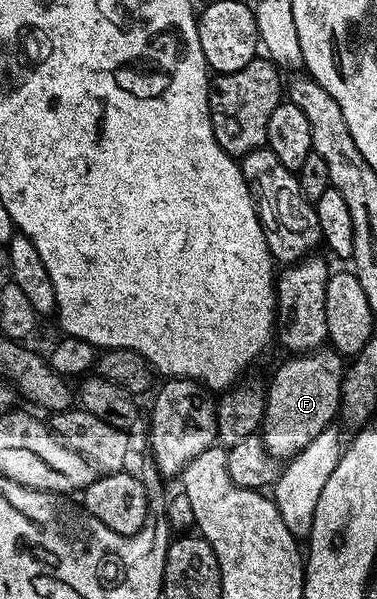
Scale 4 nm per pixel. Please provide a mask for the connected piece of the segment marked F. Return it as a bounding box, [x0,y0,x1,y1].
[262,349,346,461]

